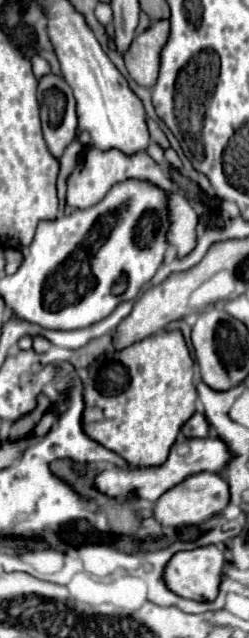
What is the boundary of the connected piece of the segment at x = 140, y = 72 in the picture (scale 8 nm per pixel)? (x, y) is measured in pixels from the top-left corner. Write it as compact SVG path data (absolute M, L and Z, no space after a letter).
M153 21L149 29L145 29L125 53L125 67L133 81L143 87L153 87L159 75L159 53L167 43L169 21Z

